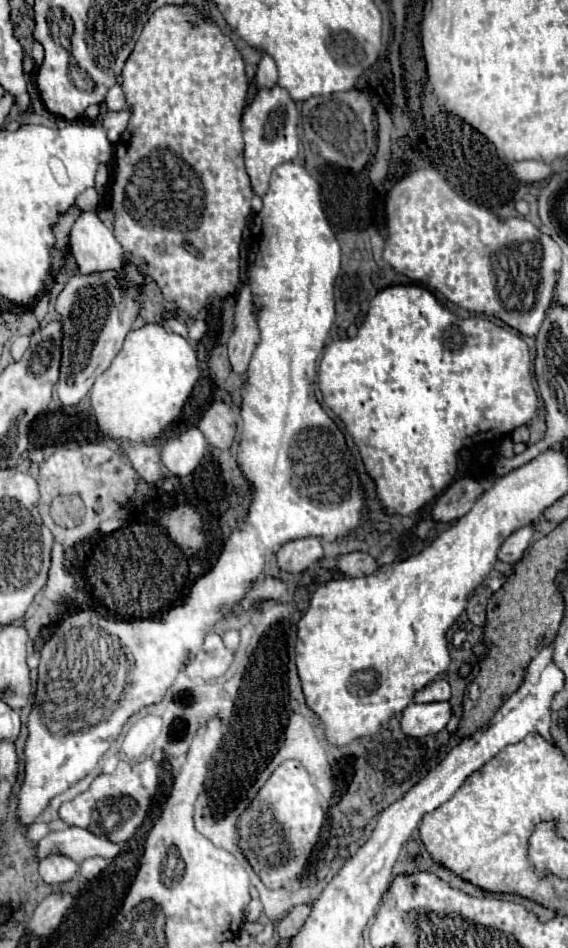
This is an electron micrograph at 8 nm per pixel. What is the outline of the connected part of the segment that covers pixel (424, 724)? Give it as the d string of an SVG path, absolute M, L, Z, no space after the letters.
M412 702L402 712L402 730L414 738L438 734L440 730L444 730L450 716L452 716L450 702L432 702L432 704Z

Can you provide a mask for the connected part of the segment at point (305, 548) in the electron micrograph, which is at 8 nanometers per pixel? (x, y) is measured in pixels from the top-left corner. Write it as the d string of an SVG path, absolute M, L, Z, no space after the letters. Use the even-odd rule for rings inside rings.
M298 538L286 542L276 558L278 558L278 568L288 572L288 574L300 574L312 566L324 556L324 548L318 538Z

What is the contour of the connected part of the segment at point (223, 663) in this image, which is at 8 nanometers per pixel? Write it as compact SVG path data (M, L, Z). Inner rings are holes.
M210 634L204 640L202 650L188 660L188 664L184 666L184 672L188 678L212 680L222 676L230 664L232 664L232 652L226 650L220 636L216 638L216 634Z

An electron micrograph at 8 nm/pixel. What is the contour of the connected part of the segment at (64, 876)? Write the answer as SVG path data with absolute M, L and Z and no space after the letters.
M48 854L40 860L40 876L48 884L64 884L78 870L78 864L64 854Z

